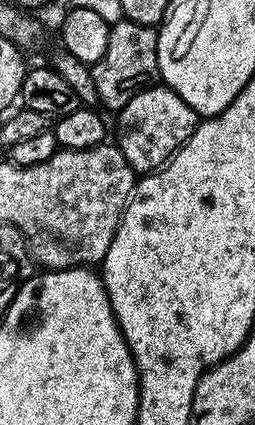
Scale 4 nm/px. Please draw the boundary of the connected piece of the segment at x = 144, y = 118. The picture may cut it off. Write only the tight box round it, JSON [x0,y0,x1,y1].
[115,83,199,175]

